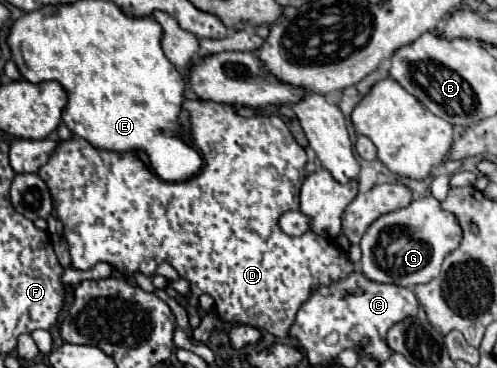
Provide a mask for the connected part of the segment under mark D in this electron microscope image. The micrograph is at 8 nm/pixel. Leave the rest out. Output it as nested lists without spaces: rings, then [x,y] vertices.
[[[186,99],[190,111],[192,143],[204,157],[204,167],[192,179],[168,183],[144,167],[134,153],[114,153],[92,147],[82,137],[60,141],[54,155],[38,175],[48,183],[56,215],[66,229],[80,229],[80,235],[66,235],[74,269],[90,269],[104,261],[124,273],[128,283],[136,287],[136,273],[150,277],[155,265],[168,261],[184,279],[190,281],[192,305],[202,293],[214,297],[220,317],[228,323],[246,323],[264,329],[276,337],[286,337],[298,307],[308,299],[312,287],[334,283],[348,277],[356,267],[344,251],[320,235],[284,235],[278,219],[284,211],[298,209],[298,193],[302,183],[300,169],[306,167],[306,151],[294,141],[292,133],[278,115],[240,117],[234,107],[212,101]]]

